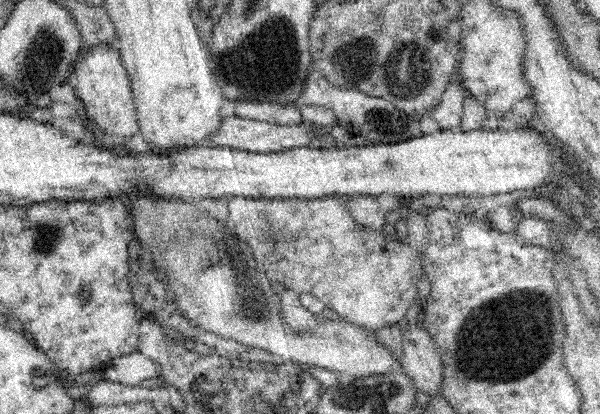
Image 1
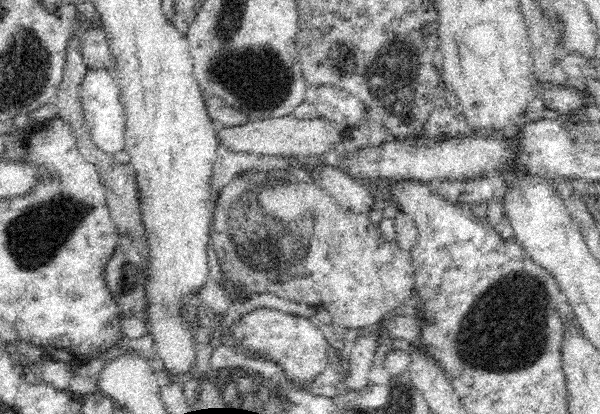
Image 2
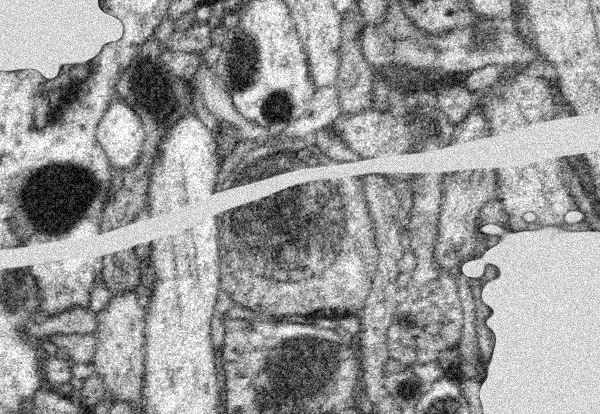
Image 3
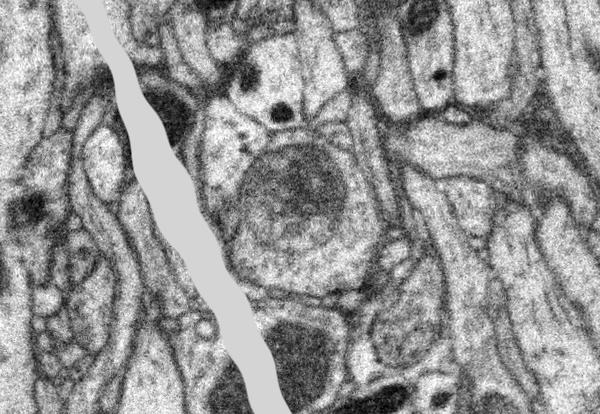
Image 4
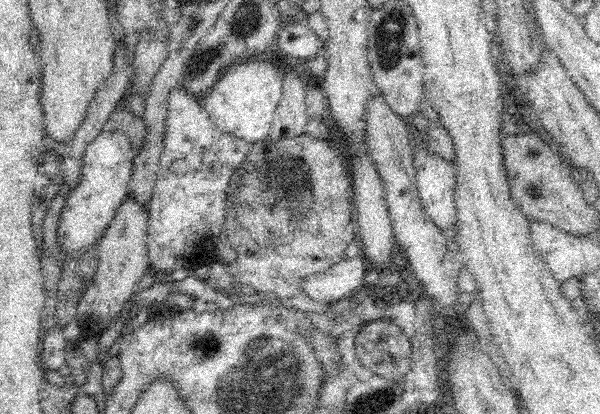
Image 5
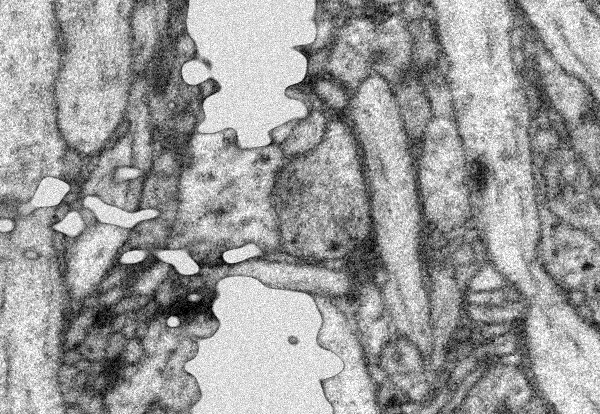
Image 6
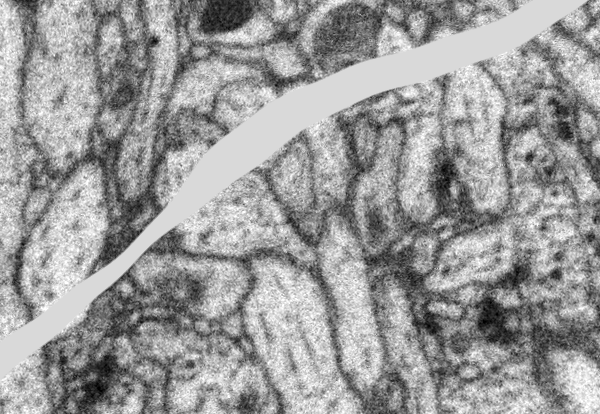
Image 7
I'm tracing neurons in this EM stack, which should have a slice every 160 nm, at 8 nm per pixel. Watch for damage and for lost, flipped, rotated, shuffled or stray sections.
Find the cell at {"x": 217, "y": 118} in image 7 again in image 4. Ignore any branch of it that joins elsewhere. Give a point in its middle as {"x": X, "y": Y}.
{"x": 267, "y": 89}

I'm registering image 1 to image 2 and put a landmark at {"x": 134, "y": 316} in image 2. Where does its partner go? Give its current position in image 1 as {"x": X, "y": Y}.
{"x": 140, "y": 310}

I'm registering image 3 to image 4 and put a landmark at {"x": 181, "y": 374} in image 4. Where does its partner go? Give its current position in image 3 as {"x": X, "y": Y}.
{"x": 211, "y": 376}

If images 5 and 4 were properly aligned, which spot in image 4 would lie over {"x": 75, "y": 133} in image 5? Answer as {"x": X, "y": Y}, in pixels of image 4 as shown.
{"x": 80, "y": 129}

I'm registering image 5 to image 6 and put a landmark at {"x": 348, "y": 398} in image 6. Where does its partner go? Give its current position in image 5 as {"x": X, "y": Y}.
{"x": 331, "y": 398}

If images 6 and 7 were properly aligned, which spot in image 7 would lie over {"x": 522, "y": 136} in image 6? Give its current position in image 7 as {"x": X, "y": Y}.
{"x": 504, "y": 131}

